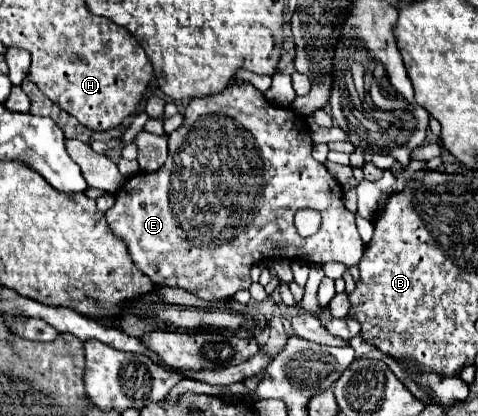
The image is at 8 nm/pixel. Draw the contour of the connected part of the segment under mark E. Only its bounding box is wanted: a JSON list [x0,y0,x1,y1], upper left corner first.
[105,83,363,301]

